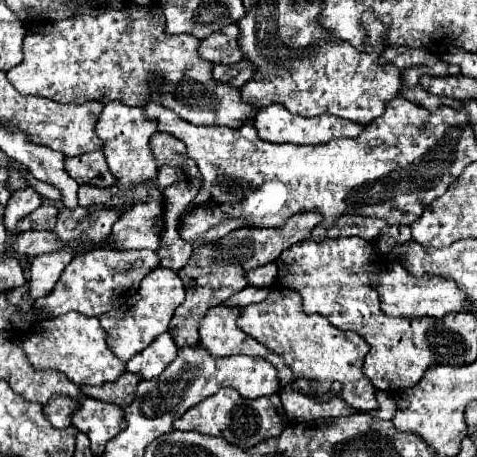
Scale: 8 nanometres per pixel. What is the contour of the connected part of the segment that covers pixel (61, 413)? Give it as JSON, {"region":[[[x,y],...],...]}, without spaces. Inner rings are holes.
{"region":[[[55,395],[45,407],[43,413],[45,417],[51,421],[53,427],[57,429],[67,429],[71,425],[71,417],[75,413],[75,409],[79,407],[79,401],[75,397],[63,397],[63,395]]]}

